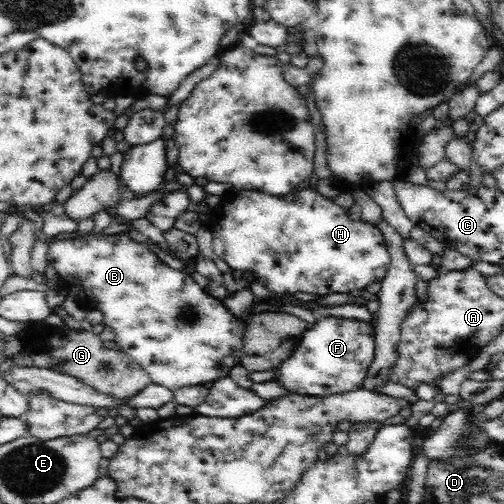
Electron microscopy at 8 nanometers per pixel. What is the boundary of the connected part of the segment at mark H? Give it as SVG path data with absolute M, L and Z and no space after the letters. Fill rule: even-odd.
M232 189L224 195L223 201L218 206L211 209L210 214L211 217L204 226L212 234L211 246L214 256L223 260L230 267L231 271L235 271L236 273L254 272L258 276L258 280L260 280L262 286L268 292L276 293L276 295L291 296L298 292L327 296L328 294L351 293L357 290L364 291L366 287L372 284L381 283L391 266L391 257L388 253L382 231L376 225L358 220L349 211L342 209L335 203L328 201L328 199L324 199L322 194L318 195L318 193L314 193L308 189L303 189L295 196L288 197L287 199L282 199L281 196L278 198L278 196L262 191Z

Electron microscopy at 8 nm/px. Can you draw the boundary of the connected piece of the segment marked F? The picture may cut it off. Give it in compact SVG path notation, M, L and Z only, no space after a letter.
M328 316L317 318L315 324L307 328L298 342L296 348L274 370L272 382L276 382L286 391L286 395L295 394L304 397L323 398L328 396L342 395L343 393L357 392L363 388L368 369L375 356L375 331L370 322L362 320L350 320Z

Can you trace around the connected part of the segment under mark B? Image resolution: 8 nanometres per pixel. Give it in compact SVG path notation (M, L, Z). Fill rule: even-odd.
M129 233L117 234L91 234L80 235L74 234L71 237L62 237L57 241L50 241L48 247L48 258L46 263L56 271L58 279L65 289L67 294L75 297L76 300L85 307L86 310L100 310L104 314L105 326L114 329L116 333L115 342L117 348L124 351L128 356L131 356L137 363L150 375L152 383L165 386L168 390L174 393L177 389L185 388L194 385L204 385L206 382L214 382L222 377L229 376L229 370L234 368L236 364L241 362L241 343L242 334L244 334L243 320L236 320L232 314L226 311L221 300L206 295L202 292L202 288L193 280L193 275L188 275L184 271L173 270L164 262L161 262L156 254L153 254L147 246L147 243L134 241Z

